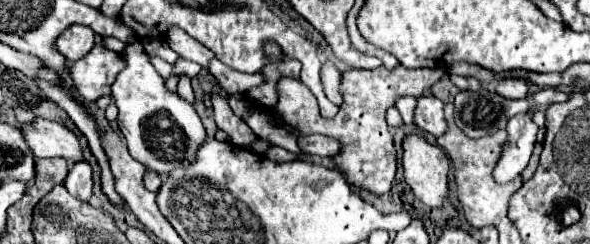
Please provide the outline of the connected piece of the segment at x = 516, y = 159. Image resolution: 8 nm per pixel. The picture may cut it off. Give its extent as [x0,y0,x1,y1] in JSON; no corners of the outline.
[495,113,537,183]

